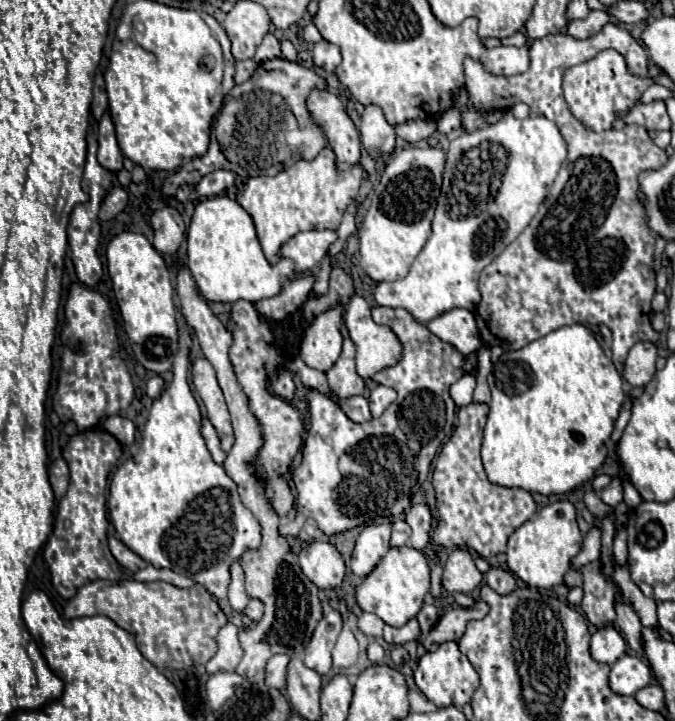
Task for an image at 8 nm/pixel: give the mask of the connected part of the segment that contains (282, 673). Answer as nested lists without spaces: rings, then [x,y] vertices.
[[[274,655],[268,665],[266,665],[266,683],[268,687],[280,689],[284,691],[286,685],[286,665],[288,665],[290,657],[288,655]]]

